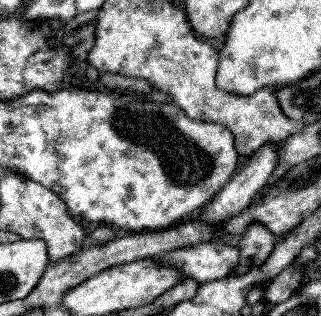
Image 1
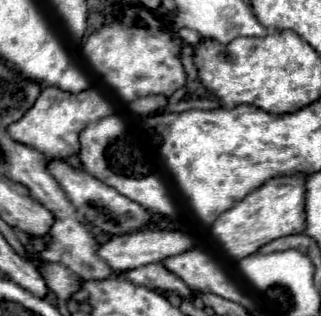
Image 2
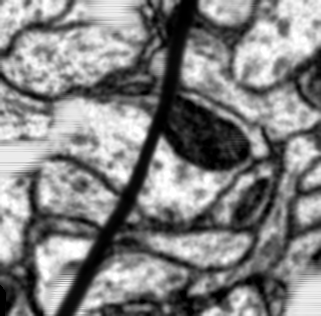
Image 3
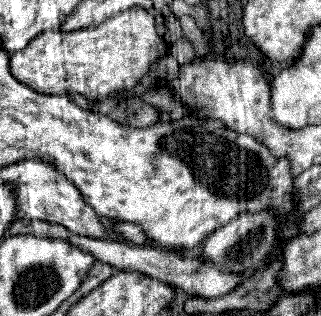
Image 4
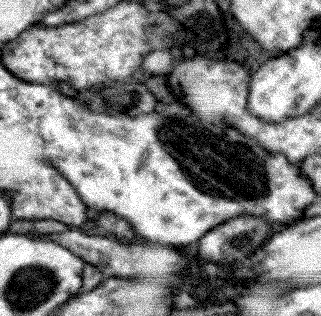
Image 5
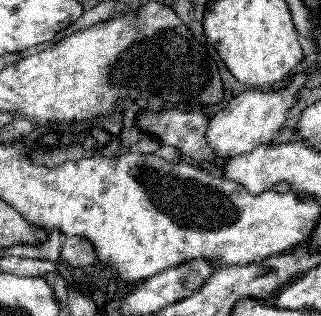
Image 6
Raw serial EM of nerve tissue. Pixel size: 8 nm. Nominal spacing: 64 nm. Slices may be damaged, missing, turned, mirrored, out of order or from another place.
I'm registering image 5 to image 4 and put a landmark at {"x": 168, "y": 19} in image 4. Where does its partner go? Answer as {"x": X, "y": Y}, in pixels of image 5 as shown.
{"x": 152, "y": 10}

